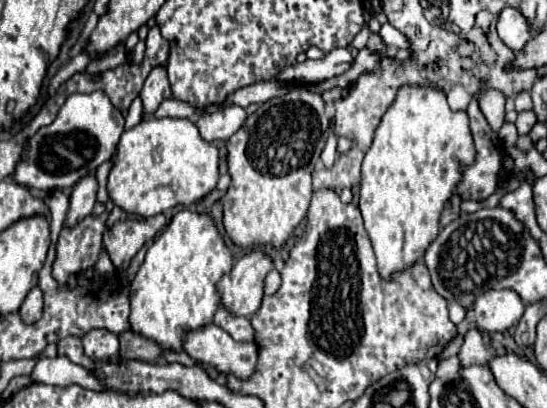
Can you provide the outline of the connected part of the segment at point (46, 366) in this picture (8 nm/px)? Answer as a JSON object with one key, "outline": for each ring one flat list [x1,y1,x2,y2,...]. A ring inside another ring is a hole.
{"outline":[[66,356,38,360,30,376,32,376,34,382,52,384,52,386,78,384,82,388,96,390,96,392,106,392,108,390,104,386,104,382,100,382,96,376,92,376,86,368,82,368,78,364,72,364]]}

